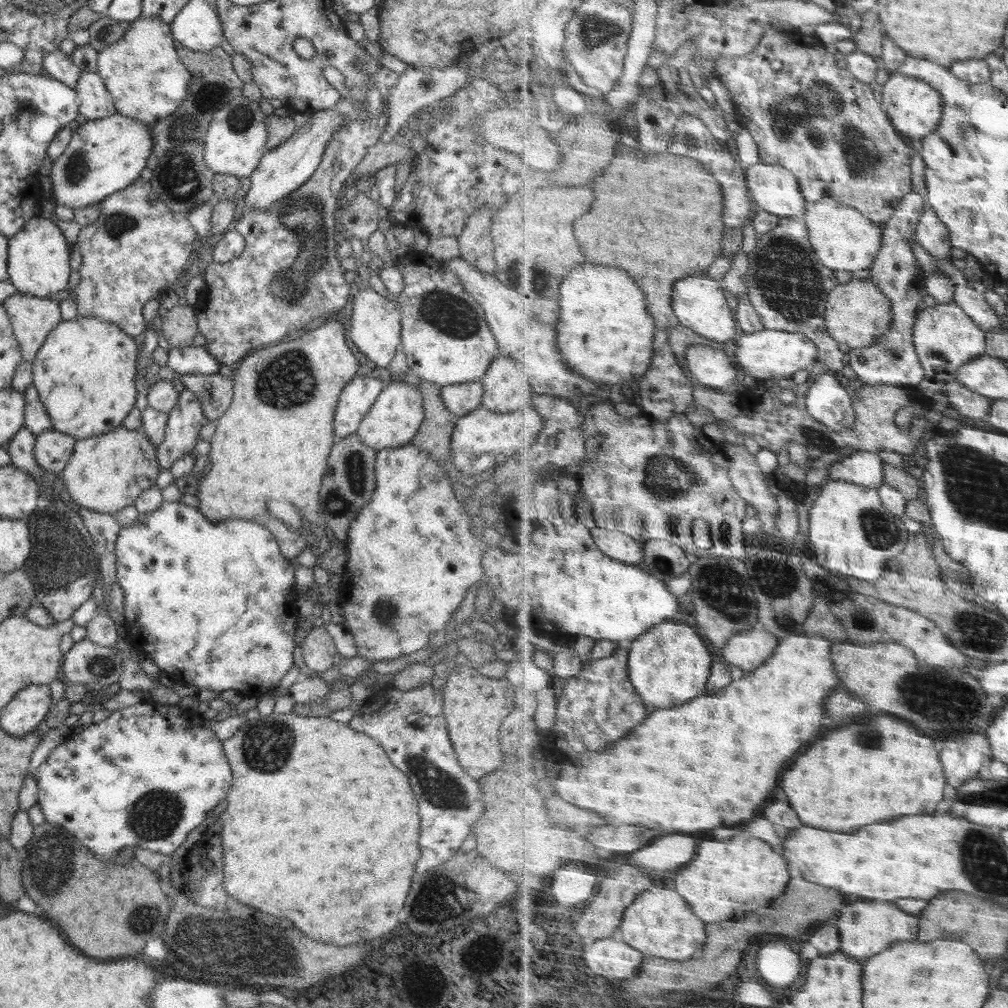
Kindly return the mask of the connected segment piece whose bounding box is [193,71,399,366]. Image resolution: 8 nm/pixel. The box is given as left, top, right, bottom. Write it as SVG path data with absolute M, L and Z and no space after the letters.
M382 71L370 77L371 86L377 88L382 95L383 105L378 113L370 115L370 118L361 122L345 116L344 125L332 135L330 143L326 145L322 161L314 175L306 180L301 188L284 200L272 203L265 211L250 211L246 206L243 208L242 216L231 226L245 238L246 248L242 255L226 263L209 261L205 272L202 273L205 287L202 296L195 302L193 311L197 316L199 332L206 338L206 350L221 365L237 364L249 354L248 350L268 342L282 340L292 332L298 332L304 326L308 326L314 318L344 312L350 296L350 284L344 279L345 272L337 254L339 241L336 237L341 234L337 223L341 205L339 198L358 163L386 132L387 114L390 110L387 102L388 91L397 82L398 76L394 72Z

